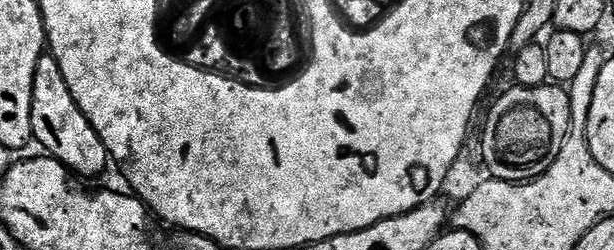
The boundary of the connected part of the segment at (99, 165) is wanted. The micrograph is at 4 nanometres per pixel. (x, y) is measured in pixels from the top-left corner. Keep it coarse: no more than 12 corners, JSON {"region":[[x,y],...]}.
{"region":[[49,53],[33,77],[34,142],[72,176],[109,167],[105,141]]}

